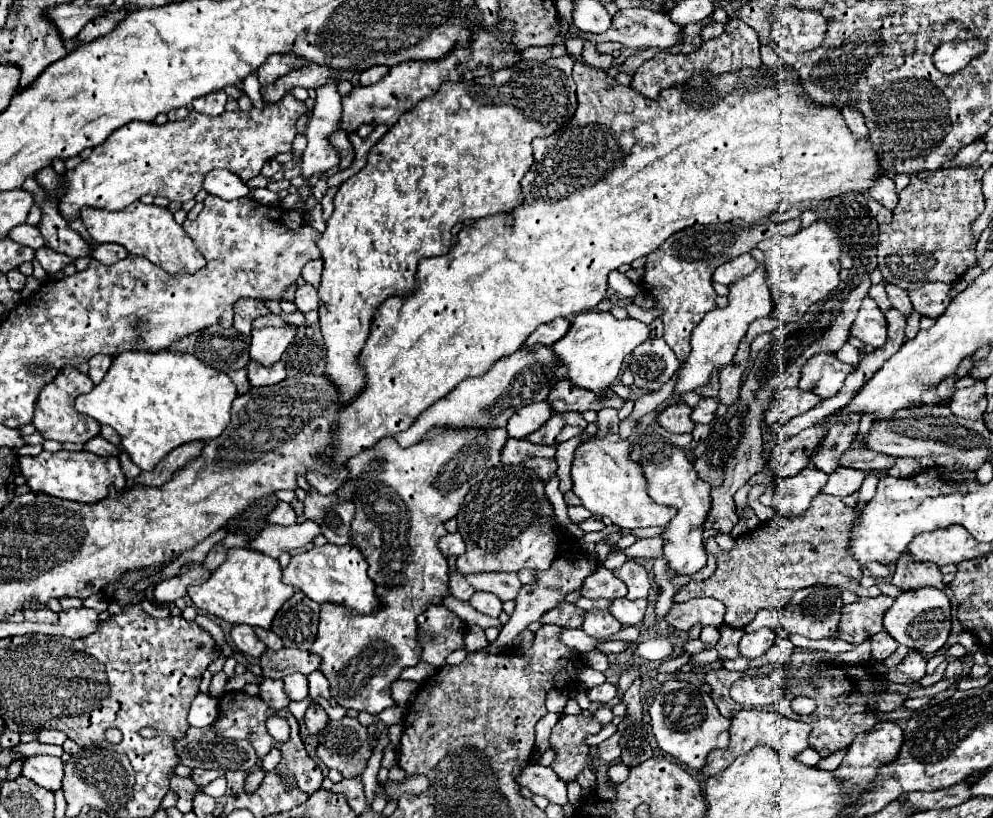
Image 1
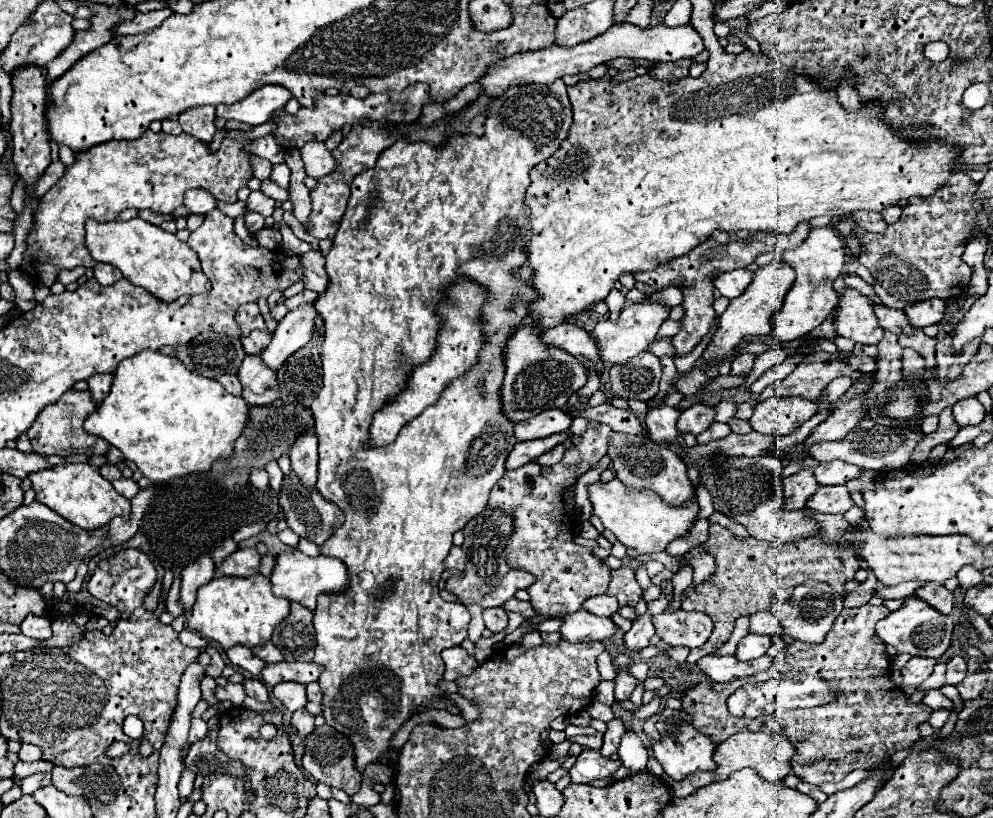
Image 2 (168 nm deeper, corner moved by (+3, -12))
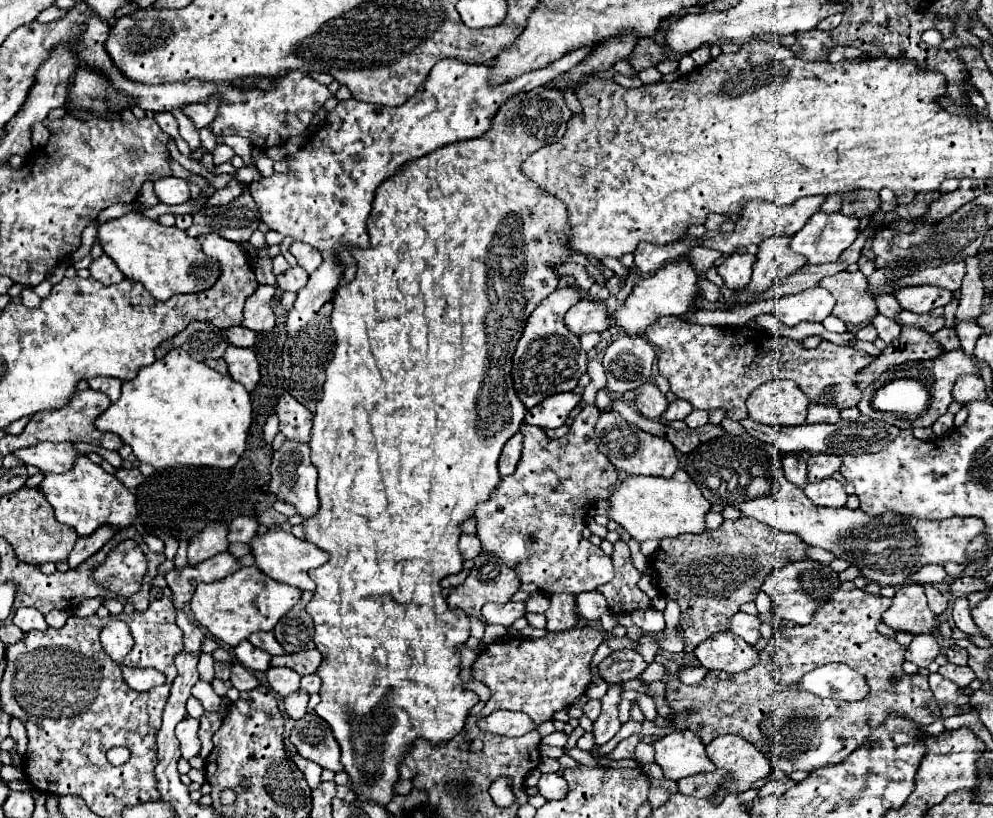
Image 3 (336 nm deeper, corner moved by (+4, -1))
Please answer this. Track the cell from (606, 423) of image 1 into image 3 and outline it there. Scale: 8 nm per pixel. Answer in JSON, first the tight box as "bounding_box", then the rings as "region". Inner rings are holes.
{"bounding_box":[475,405,617,595],"region":[[[595,405],[583,407],[583,411],[573,419],[573,427],[569,429],[569,433],[561,439],[547,439],[541,427],[523,423],[519,431],[525,435],[525,441],[515,473],[503,477],[497,489],[489,495],[489,499],[475,509],[477,537],[481,537],[483,549],[487,553],[499,555],[505,565],[517,571],[521,581],[535,583],[547,595],[577,595],[583,591],[593,591],[599,585],[609,583],[609,579],[613,577],[611,557],[605,555],[601,547],[581,537],[581,531],[585,529],[583,519],[589,513],[591,505],[599,499],[609,497],[611,487],[617,483],[617,469],[597,447],[595,425],[599,415],[601,411]]]}

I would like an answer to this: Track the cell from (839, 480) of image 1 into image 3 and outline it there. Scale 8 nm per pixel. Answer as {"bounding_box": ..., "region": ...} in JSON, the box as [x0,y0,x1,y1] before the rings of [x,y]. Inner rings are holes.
{"bounding_box":[805,477,847,507],"region":[[[833,477],[817,481],[817,483],[809,483],[805,487],[805,495],[809,497],[811,503],[821,507],[841,507],[847,501],[847,493],[843,485]]]}

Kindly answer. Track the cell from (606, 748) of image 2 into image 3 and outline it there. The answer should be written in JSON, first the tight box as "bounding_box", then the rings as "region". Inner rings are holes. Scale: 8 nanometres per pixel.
{"bounding_box":[593,685,621,745],"region":[[[611,685],[607,695],[601,699],[601,705],[603,705],[601,715],[593,723],[593,735],[595,735],[597,745],[605,745],[621,729],[621,721],[617,717],[619,701],[621,701],[621,685]]]}

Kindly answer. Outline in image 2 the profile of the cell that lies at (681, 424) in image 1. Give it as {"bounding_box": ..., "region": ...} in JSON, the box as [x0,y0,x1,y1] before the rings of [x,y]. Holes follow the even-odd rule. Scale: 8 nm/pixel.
{"bounding_box":[644,404,680,442],"region":[[[660,404],[656,408],[650,408],[644,422],[648,424],[648,436],[654,442],[674,442],[678,436],[678,428],[676,428],[676,420],[678,420],[680,412],[676,408],[670,408],[666,404]]]}

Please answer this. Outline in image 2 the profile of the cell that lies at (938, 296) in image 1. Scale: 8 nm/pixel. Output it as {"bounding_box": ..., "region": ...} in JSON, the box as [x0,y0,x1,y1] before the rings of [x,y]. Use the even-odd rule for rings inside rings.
{"bounding_box":[904,298,946,328],"region":[[[932,298],[906,306],[904,314],[908,316],[912,326],[926,328],[932,324],[938,324],[944,318],[944,310],[946,310],[946,302],[939,298]]]}

